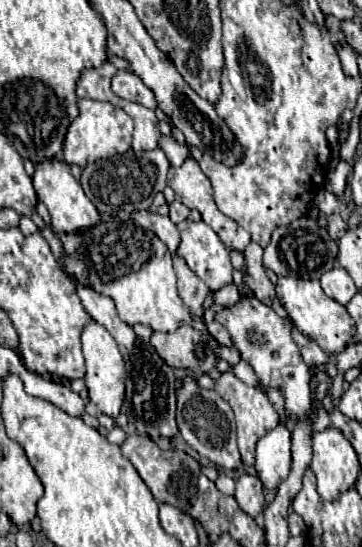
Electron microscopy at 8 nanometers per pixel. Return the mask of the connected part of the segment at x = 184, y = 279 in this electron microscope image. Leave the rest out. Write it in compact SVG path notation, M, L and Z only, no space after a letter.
M174 257L174 269L178 275L178 293L182 301L190 307L192 317L202 317L204 315L204 299L208 297L210 289L200 281L186 265L184 259Z

